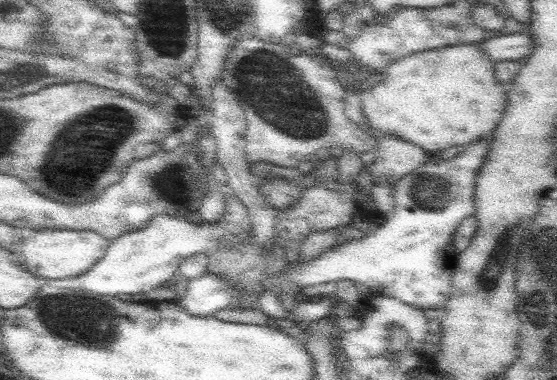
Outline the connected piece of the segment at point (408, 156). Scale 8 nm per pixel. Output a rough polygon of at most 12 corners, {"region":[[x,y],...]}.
{"region":[[389,133],[378,137],[373,184],[396,184],[428,162],[418,144]]}

